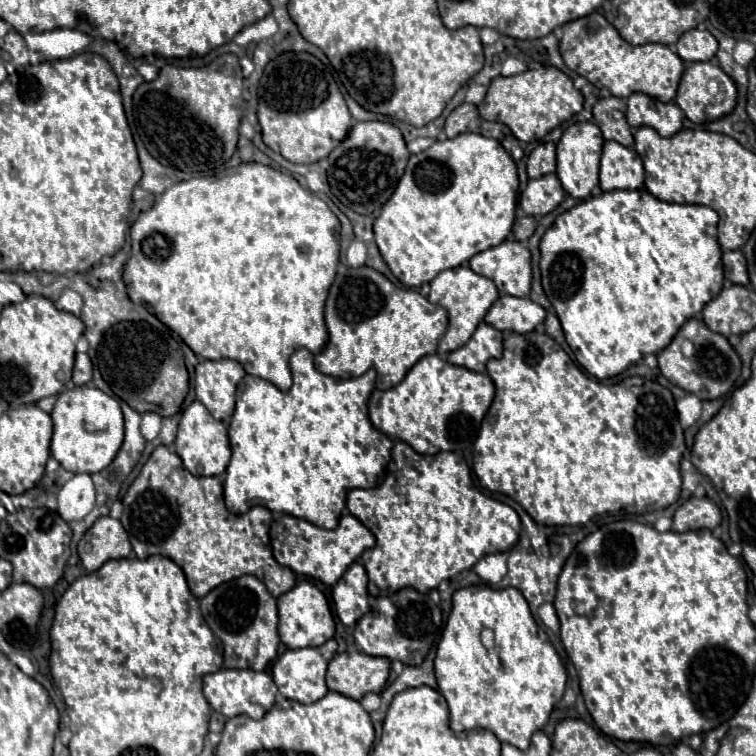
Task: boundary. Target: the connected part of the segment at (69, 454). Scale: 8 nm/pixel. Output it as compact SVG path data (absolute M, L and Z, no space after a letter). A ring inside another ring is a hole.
M79 386L61 392L57 396L55 410L51 416L55 424L51 456L73 474L101 472L113 462L123 444L123 414L119 400L115 396L101 392L95 386Z

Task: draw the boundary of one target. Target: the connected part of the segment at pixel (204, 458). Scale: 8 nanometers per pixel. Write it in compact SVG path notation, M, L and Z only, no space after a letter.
M195 400L181 414L181 422L179 422L177 438L175 438L175 452L183 460L183 466L193 476L221 476L231 458L231 444L229 444L225 424L215 420L209 414L209 410L199 400Z

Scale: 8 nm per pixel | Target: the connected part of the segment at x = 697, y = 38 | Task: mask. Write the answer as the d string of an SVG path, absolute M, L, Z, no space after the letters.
M693 28L685 32L675 46L685 62L705 62L717 54L717 40L709 30Z

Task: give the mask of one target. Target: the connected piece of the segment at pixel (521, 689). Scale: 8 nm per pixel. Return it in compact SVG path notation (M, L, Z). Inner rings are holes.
M487 584L461 588L453 594L453 610L443 630L443 638L437 646L435 674L439 692L449 704L453 732L485 728L491 730L499 738L499 742L507 742L519 750L527 750L531 744L531 736L549 722L549 714L553 706L561 700L567 682L565 666L557 656L553 644L547 640L547 634L531 616L529 604L527 600L523 600L523 594L515 588L493 590ZM485 628L493 630L495 634L493 648L485 648L481 644L481 632Z

